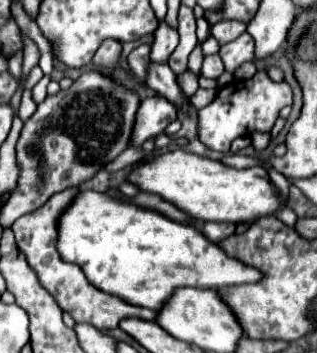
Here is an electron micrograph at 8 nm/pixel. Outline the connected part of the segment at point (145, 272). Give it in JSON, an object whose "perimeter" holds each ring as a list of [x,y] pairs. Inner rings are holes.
{"perimeter":[[[78,191],[72,199],[72,205],[64,209],[58,217],[58,243],[56,249],[66,263],[78,265],[86,279],[104,293],[116,295],[130,305],[146,307],[158,311],[164,301],[174,293],[176,287],[198,287],[198,289],[218,289],[228,285],[242,285],[242,283],[256,283],[262,279],[262,273],[254,267],[244,265],[238,259],[228,257],[218,245],[210,243],[196,227],[176,223],[158,211],[134,205],[126,199],[114,197],[110,193],[98,191]]]}

